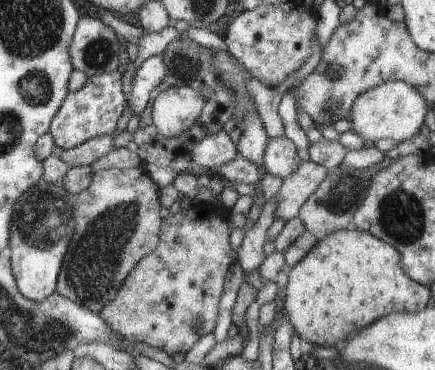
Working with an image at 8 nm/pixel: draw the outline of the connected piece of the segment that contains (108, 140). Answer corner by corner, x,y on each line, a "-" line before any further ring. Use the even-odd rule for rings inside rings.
118,132
114,133
114,135
97,136
88,139
81,145
62,151
59,158
70,166
90,166
115,149
114,138

